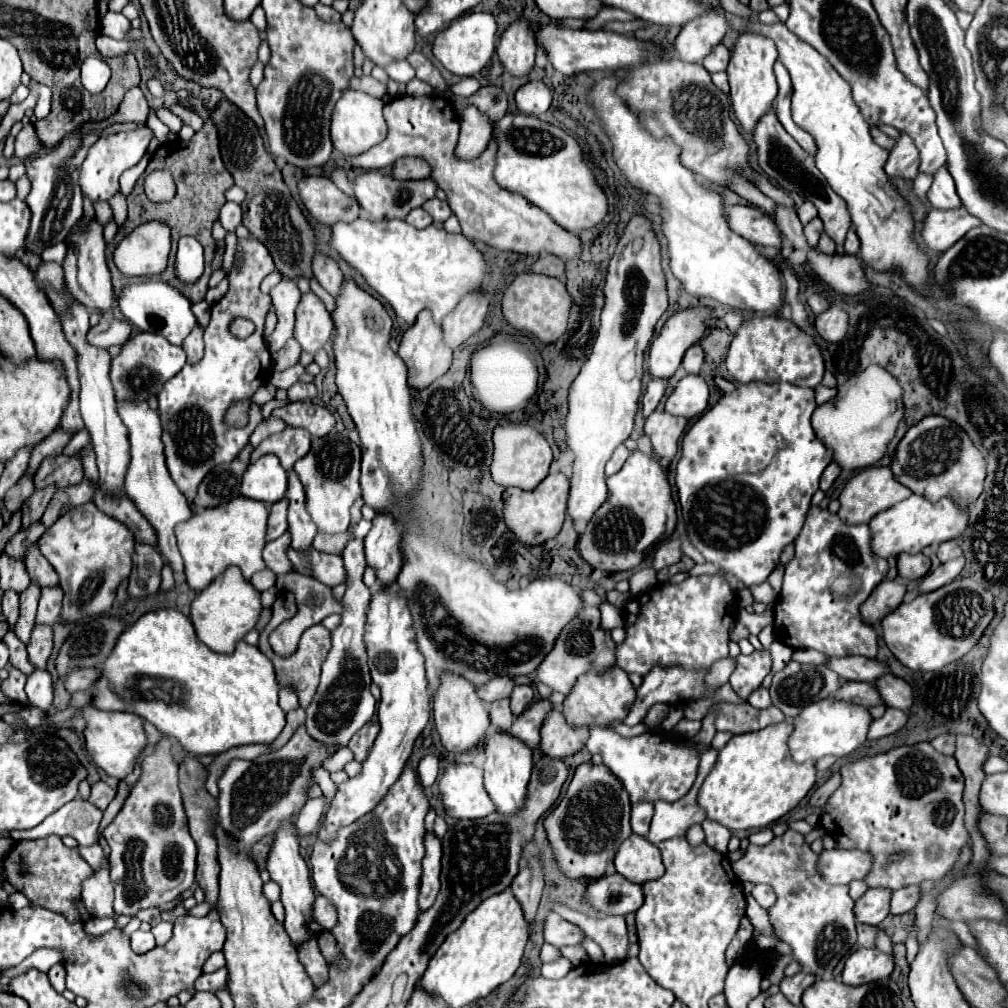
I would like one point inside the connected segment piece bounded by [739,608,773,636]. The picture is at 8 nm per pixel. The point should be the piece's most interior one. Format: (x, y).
(755, 622)

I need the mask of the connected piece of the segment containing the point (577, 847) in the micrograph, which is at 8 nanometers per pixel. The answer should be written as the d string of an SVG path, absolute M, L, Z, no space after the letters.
M585 762L581 766L577 766L575 776L565 792L565 796L561 798L559 806L555 810L549 812L549 816L545 818L545 830L549 836L549 844L553 848L553 856L555 856L555 864L557 868L567 876L567 878L601 878L607 874L615 874L613 868L613 858L619 850L619 846L623 844L623 840L627 840L631 836L631 824L629 824L629 812L631 812L631 802L629 802L629 794L625 792L625 788L621 786L621 782L605 768L605 764L591 764Z

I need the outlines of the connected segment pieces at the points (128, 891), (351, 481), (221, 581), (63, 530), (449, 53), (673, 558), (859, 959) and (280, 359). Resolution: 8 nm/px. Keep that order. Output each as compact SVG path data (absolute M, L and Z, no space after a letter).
M161 738L155 744L151 756L145 756L141 762L141 776L133 784L123 808L115 816L115 820L105 828L103 836L111 848L109 864L111 864L111 880L115 880L115 902L113 908L117 914L135 916L139 910L151 906L163 906L175 900L179 894L191 888L195 880L195 856L197 846L189 834L187 818L183 810L183 800L179 792L179 778L177 778L177 762L171 756L171 742L169 738Z
M331 432L323 438L315 438L307 456L295 462L293 470L299 474L305 492L307 492L307 510L315 520L319 532L337 534L349 528L349 508L355 498L361 494L359 486L359 464L361 464L361 450L349 438Z
M235 566L225 568L225 572L219 574L191 602L191 622L195 626L197 638L211 650L221 654L233 652L235 642L239 642L251 628L255 628L259 614L261 614L259 592L243 578L239 568Z
M93 502L71 508L67 514L45 530L39 538L43 556L53 564L59 574L59 584L65 592L61 620L69 624L85 622L91 616L111 612L115 592L131 572L135 538L125 524L101 512Z
M471 12L457 20L453 20L445 30L435 36L433 54L443 64L445 70L457 76L473 76L481 72L495 52L495 32L497 24L491 14L487 12Z
M667 540L667 542L663 542L657 548L657 552L653 556L653 568L661 570L665 566L671 566L671 564L679 562L681 556L683 556L683 552L681 552L681 540Z
M877 948L855 950L843 968L841 980L849 986L861 986L887 978L893 972L893 956L879 952Z
M289 338L287 344L277 354L273 354L273 368L275 370L287 370L287 368L291 368L293 364L297 364L299 354L301 354L299 342L295 338Z

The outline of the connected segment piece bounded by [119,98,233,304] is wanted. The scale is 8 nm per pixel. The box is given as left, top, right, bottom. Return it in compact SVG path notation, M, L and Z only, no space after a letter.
M189 98L189 102L195 104L195 112L205 120L203 130L197 132L195 138L191 138L189 142L177 142L177 144L175 144L175 142L165 142L165 144L161 144L161 146L155 150L155 154L151 156L151 162L149 162L149 166L147 166L147 170L145 170L145 174L143 174L143 176L147 176L147 174L153 172L153 170L169 170L169 172L173 174L173 178L175 178L175 184L177 184L177 194L175 194L175 198L173 198L171 202L163 202L163 204L151 202L151 200L145 196L145 192L143 192L143 180L145 180L145 178L141 176L141 178L137 180L137 184L133 186L131 194L127 196L127 220L125 220L125 224L119 228L119 232L121 232L121 238L123 238L127 232L131 232L131 230L137 226L137 222L139 222L137 218L147 220L149 214L151 214L151 218L157 218L157 220L163 220L163 222L169 224L169 228L171 228L171 240L173 240L173 250L175 250L175 244L177 244L175 240L179 240L181 236L189 234L189 236L197 238L197 240L201 242L201 246L205 248L205 274L201 276L201 280L197 280L193 286L181 284L181 282L175 278L175 272L173 272L173 266L171 266L171 264L167 266L165 274L161 276L163 282L167 282L169 286L177 288L189 302L195 304L195 302L201 302L201 300L205 298L205 292L207 292L207 280L209 280L209 274L211 274L211 260L213 260L211 226L213 226L213 222L219 218L219 210L221 210L221 206L225 204L223 192L233 186L233 178L231 178L231 174L227 172L227 168L223 166L223 162L221 162L217 128L215 128L215 124L209 120L209 110L207 110L207 108L201 104L201 100L197 100L197 98Z

